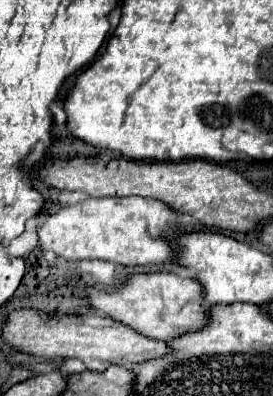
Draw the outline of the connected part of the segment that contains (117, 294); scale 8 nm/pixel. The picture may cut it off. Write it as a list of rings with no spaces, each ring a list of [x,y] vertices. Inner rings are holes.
[[[135,273],[115,291],[99,291],[95,287],[85,289],[89,307],[105,317],[111,317],[133,331],[149,339],[169,341],[185,331],[197,331],[207,323],[207,309],[203,305],[203,293],[195,279],[179,277],[173,273]]]

